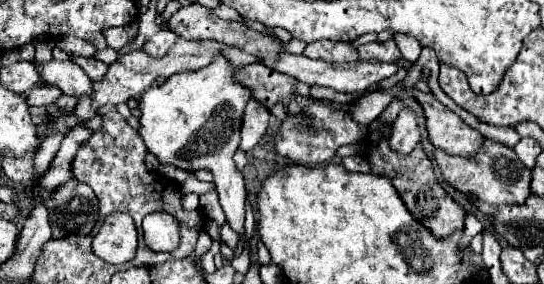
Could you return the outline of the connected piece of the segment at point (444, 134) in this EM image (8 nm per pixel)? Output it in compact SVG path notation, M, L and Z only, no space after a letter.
M413 89L413 95L425 109L429 139L437 149L449 155L469 157L483 147L485 137L477 129L465 125L463 119L459 119L459 115L455 115L451 109L439 103L431 93Z

